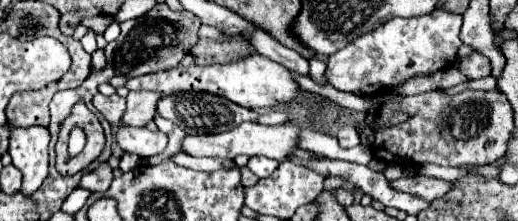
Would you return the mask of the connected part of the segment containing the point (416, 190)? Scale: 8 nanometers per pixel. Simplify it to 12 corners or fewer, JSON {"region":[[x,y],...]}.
{"region":[[426,175],[392,181],[392,189],[432,201],[448,191],[450,181]]}

